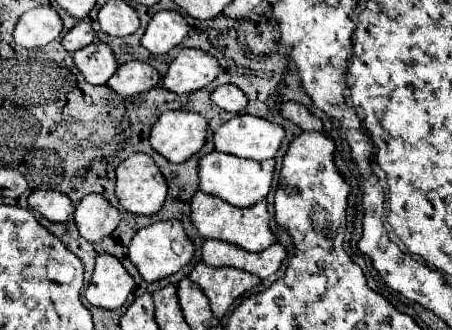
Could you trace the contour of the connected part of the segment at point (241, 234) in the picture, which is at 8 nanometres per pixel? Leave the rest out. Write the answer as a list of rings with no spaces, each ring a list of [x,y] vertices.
[[[198,191],[192,199],[192,221],[204,239],[220,239],[220,241],[238,245],[246,251],[264,251],[270,245],[278,243],[274,231],[270,229],[266,201],[260,201],[248,209],[236,209],[228,205],[228,201],[220,201],[220,197],[212,197],[208,193]]]

